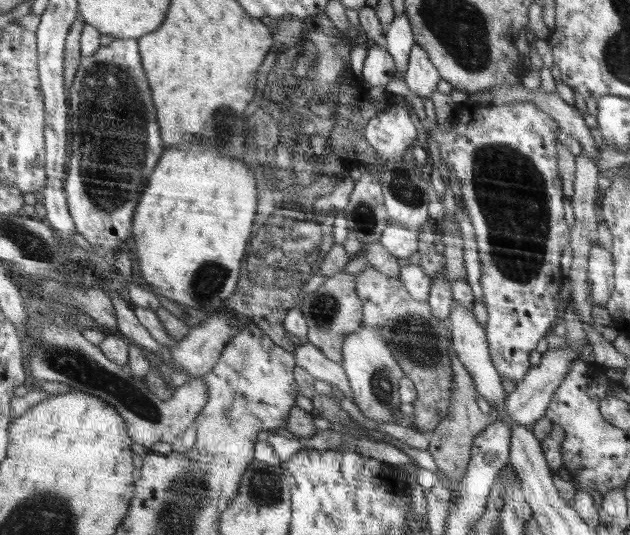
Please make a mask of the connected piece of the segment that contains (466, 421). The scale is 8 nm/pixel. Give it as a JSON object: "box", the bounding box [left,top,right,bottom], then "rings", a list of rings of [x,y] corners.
{"box":[428,346,493,487],"rings":[[[451,346],[452,369],[455,370],[455,382],[452,383],[451,408],[447,418],[440,422],[439,426],[430,432],[428,452],[432,454],[436,466],[443,471],[446,477],[455,481],[459,487],[461,479],[465,476],[466,468],[470,462],[472,452],[472,441],[474,437],[483,431],[493,420],[486,413],[480,411],[476,398],[476,385],[472,375],[466,371],[462,361],[458,358],[455,348]]]}

